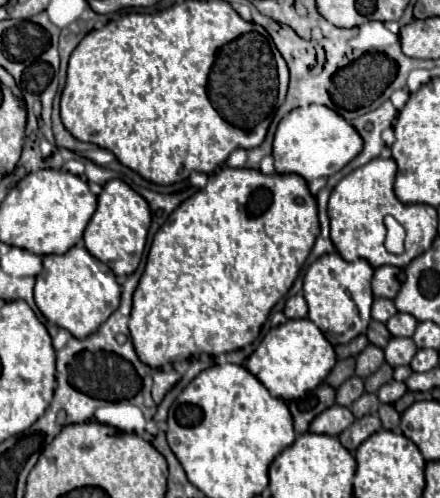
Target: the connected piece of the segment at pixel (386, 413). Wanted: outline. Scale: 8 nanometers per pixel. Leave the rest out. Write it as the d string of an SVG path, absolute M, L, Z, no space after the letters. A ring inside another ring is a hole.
M381 404L379 406L379 418L385 430L399 432L399 412L391 404Z

